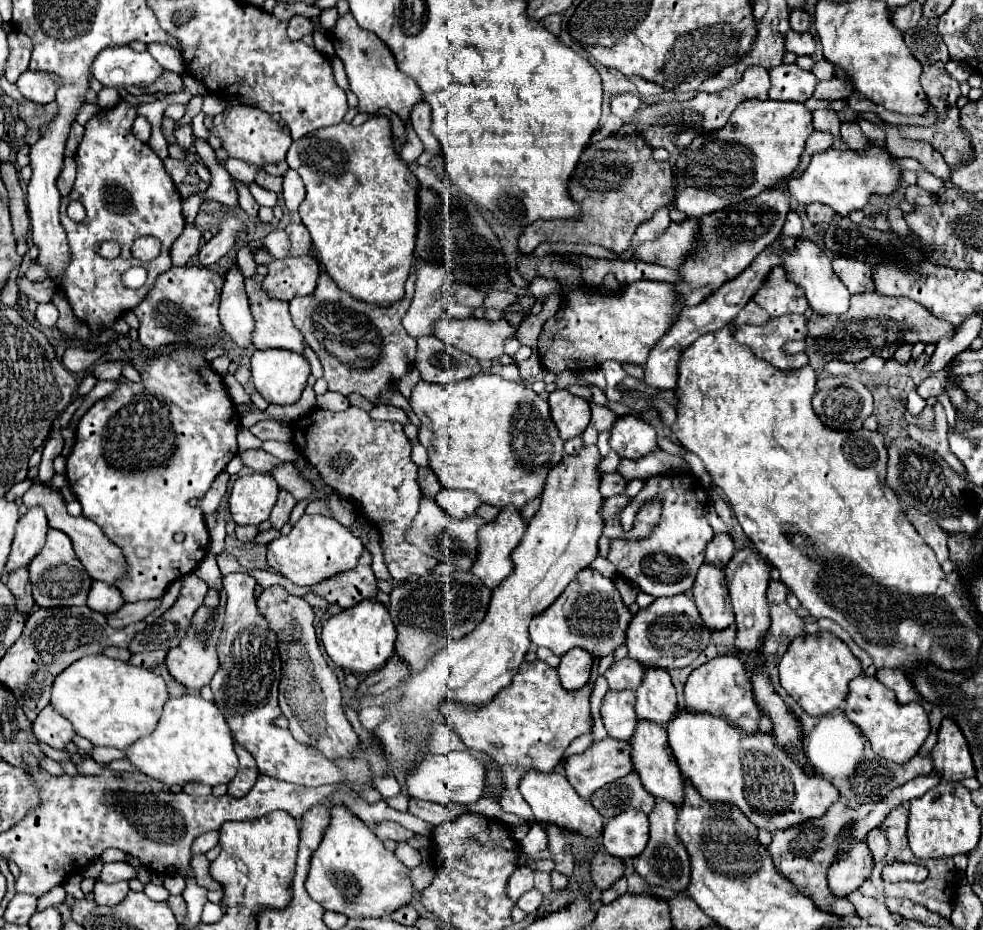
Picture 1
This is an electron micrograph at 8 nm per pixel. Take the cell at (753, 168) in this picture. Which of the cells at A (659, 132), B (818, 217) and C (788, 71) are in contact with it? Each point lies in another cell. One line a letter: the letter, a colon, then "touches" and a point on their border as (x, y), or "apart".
A: touches (719, 127)
B: apart
C: touches (786, 101)

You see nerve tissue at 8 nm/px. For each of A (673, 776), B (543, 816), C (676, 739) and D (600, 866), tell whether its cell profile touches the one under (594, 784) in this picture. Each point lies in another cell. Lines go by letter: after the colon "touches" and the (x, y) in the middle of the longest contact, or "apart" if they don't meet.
A: touches (631, 755)
B: touches (573, 787)
C: apart
D: apart

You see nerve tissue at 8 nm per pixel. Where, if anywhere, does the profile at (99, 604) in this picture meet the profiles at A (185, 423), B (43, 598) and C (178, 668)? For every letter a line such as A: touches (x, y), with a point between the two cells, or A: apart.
A: touches (121, 593)
B: touches (88, 592)
C: apart

